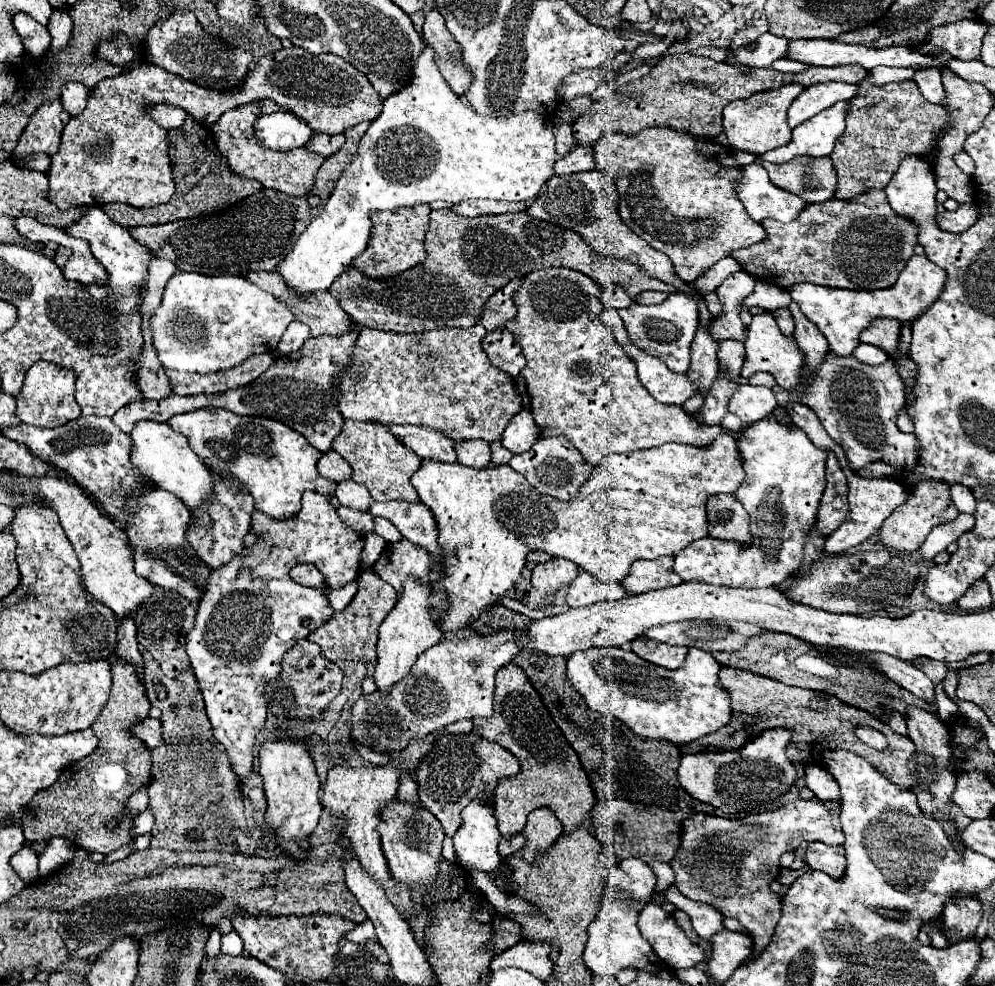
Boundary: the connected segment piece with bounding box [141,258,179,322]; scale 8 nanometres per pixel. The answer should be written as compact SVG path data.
M155 258L153 262L149 262L149 278L145 280L145 294L143 294L143 304L141 304L141 314L143 314L143 322L149 316L149 306L153 306L155 302L161 302L163 290L167 286L167 282L179 274L179 268L163 258Z

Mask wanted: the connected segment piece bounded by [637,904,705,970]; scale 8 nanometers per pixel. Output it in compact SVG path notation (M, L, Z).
M649 904L641 910L637 922L643 938L651 944L653 952L667 962L673 970L691 968L705 958L705 952L691 944L675 920L659 908L659 904Z

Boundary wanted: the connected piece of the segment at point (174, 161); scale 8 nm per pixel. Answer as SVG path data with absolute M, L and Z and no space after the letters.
M187 114L185 124L181 128L169 130L167 134L169 142L169 156L171 156L171 170L175 180L175 194L169 202L153 208L135 208L127 204L103 204L103 212L113 218L113 222L121 222L127 228L133 226L151 226L151 224L167 224L181 218L195 218L201 214L211 214L221 208L227 208L229 204L235 204L237 200L259 192L263 186L257 180L243 178L235 174L229 168L227 158L217 150L217 144L213 140L211 130L195 120L191 114Z

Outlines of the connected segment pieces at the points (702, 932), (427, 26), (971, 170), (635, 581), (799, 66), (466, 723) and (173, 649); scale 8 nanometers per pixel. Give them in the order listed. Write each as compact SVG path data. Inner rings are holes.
M671 884L665 890L665 898L675 904L677 908L681 908L683 912L689 914L689 918L693 920L693 930L703 938L703 940L711 940L713 934L725 930L723 926L723 916L717 912L717 908L713 908L711 904L705 906L705 902L697 902L697 900L689 900L687 896L683 896L675 884Z
M439 10L427 12L423 24L423 42L435 50L435 64L449 82L451 90L455 90L457 96L463 96L471 84L471 74L465 70L461 62L461 48L455 44Z
M965 152L955 154L955 162L957 162L957 166L959 166L959 168L969 176L969 178L975 176L975 164L973 164L973 160L971 160Z
M661 556L657 560L633 562L627 578L623 580L623 586L625 586L627 594L633 596L639 592L677 586L679 582L681 582L681 578L677 578L677 574L673 574L673 558Z
M779 59L772 63L771 67L784 73L799 73L806 70L809 66L789 59Z
M459 720L459 722L453 722L453 724L445 726L447 734L469 734L471 730L473 730L473 722L471 720Z
M155 586L153 598L141 606L141 610L135 614L135 624L137 624L137 638L139 644L151 652L151 656L159 662L165 674L177 676L181 670L189 670L191 662L185 652L185 638L189 630L193 630L195 624L195 606L185 602L185 598L177 598L175 594L169 594Z

